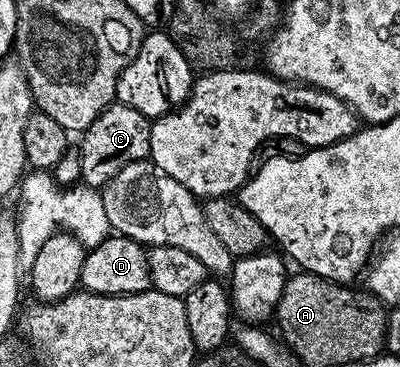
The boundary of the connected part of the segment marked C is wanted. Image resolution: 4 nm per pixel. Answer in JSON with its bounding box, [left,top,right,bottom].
[80,103,151,187]

